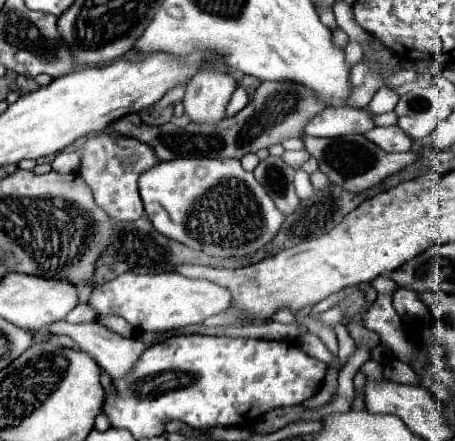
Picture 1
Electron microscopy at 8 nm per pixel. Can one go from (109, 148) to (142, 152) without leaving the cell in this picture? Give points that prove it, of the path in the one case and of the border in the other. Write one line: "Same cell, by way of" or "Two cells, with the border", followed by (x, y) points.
Same cell, by way of (134, 151)

